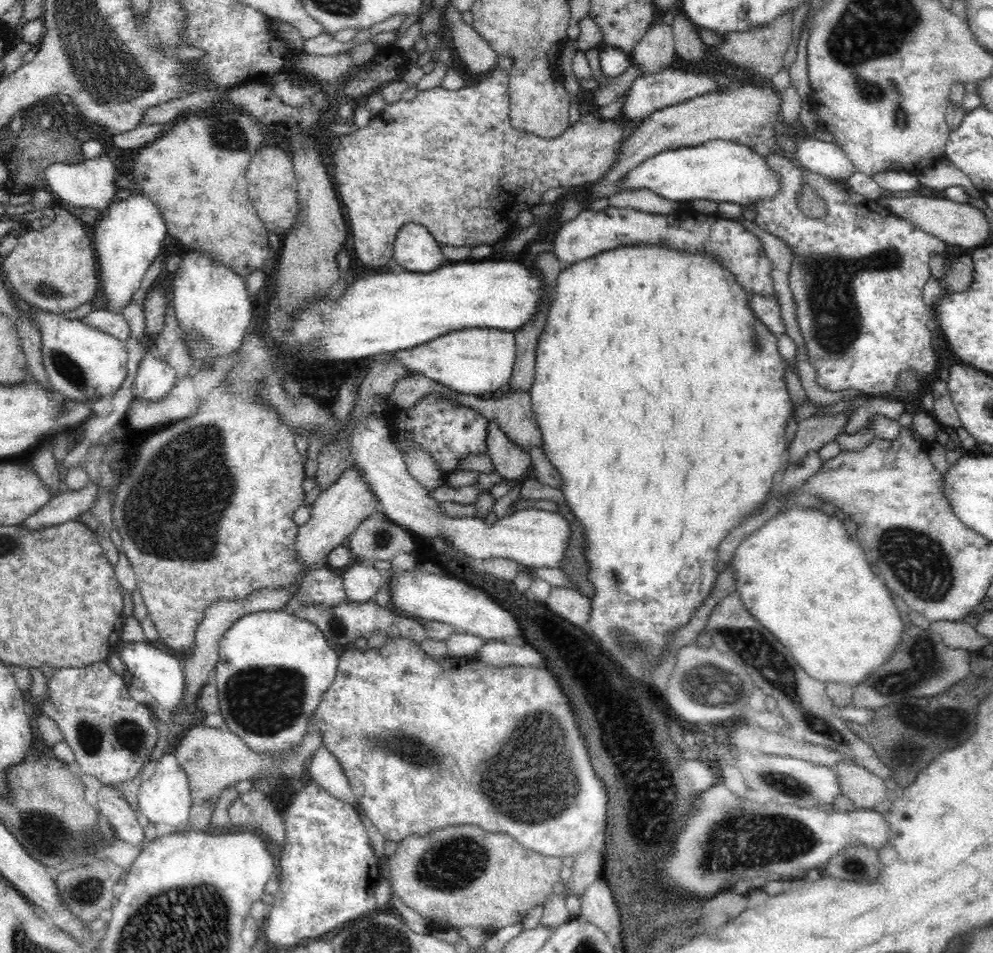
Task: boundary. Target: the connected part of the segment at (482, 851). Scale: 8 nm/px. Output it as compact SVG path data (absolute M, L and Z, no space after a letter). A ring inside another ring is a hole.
M456 823L452 826L438 827L438 830L432 830L428 834L416 835L414 833L405 836L404 840L400 842L398 846L398 854L389 856L389 868L390 868L390 890L398 895L398 898L414 912L417 912L425 921L426 926L430 929L448 929L448 928L466 928L466 926L474 926L474 928L482 928L489 934L492 932L498 932L506 926L512 926L522 922L526 916L536 906L543 908L547 907L547 902L554 887L557 886L560 880L560 872L562 872L562 859L556 857L546 857L542 854L538 854L532 850L528 850L520 843L516 842L516 839L512 839L512 836L506 835L500 832L500 834L490 834L490 832L482 832L480 828L472 826L470 823Z

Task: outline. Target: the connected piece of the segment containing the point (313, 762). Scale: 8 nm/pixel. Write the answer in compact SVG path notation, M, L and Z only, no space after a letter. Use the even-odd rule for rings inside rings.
M324 745L309 758L306 767L310 771L312 781L323 787L331 796L352 805L357 803L342 765Z

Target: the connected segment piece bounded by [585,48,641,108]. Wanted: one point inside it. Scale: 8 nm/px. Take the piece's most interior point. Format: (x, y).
(611, 87)

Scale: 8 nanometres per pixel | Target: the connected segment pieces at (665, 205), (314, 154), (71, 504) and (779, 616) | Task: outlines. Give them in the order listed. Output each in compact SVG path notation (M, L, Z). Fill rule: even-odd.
M634 189L608 196L609 206L631 208L648 214L672 214L679 208L679 201L662 198L650 189Z
M256 82L242 83L241 86L232 86L226 92L225 99L230 105L239 110L248 112L248 116L258 120L262 126L274 130L276 134L282 134L288 138L292 148L292 164L297 178L298 192L297 202L299 213L292 228L284 235L284 246L278 260L276 269L276 298L280 301L281 315L284 311L294 313L296 306L309 295L317 292L328 291L330 286L339 285L343 276L340 274L337 256L348 238L346 215L342 214L338 189L334 190L332 180L326 172L324 156L320 154L320 138L316 136L316 130L320 126L320 118L324 116L324 110L328 108L328 96L324 92L324 86L320 84L320 92L314 96L314 104L291 105L285 104L285 100L276 94L276 88L258 86Z
M89 480L82 490L58 493L52 497L48 504L44 504L38 512L34 512L32 516L18 525L28 529L28 531L33 531L42 530L57 523L68 522L69 519L78 520L81 514L88 512L94 506L96 489L96 483Z
M796 509L787 510L786 513L780 513L772 517L768 522L754 531L750 536L746 537L735 550L732 560L729 563L730 573L732 573L733 586L735 592L740 594L742 605L748 609L748 613L752 614L762 626L774 633L774 636L792 653L800 668L822 684L826 682L843 682L850 686L858 686L864 678L868 678L876 668L880 668L884 662L888 662L890 654L894 654L894 650L900 644L902 632L904 632L904 624L900 619L900 613L890 597L890 591L884 584L883 579L872 572L871 564L868 562L864 551L860 548L856 537L848 534L842 518L838 515L830 516L820 512L818 509Z

